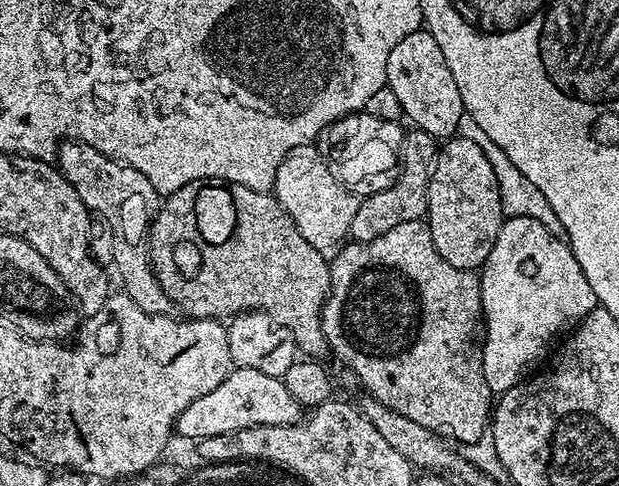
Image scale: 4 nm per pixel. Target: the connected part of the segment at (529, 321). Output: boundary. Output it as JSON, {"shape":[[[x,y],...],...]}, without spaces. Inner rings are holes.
{"shape":[[[527,216],[506,217],[502,221],[479,277],[485,313],[483,380],[497,396],[526,377],[525,369],[560,330],[576,327],[599,304],[568,241],[556,238],[539,220]]]}

